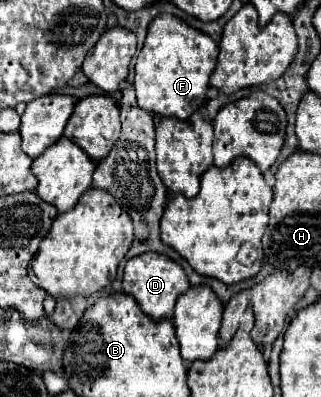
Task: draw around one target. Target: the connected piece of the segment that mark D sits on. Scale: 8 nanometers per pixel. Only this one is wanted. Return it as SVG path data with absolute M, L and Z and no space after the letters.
M144 252L144 254L138 254L134 258L130 258L126 262L126 268L124 268L124 278L122 278L122 288L124 292L132 294L140 308L154 320L162 320L162 318L172 318L172 312L174 312L174 302L180 294L184 294L188 288L190 288L190 282L182 270L182 266L164 256L164 254L156 254L156 252Z

